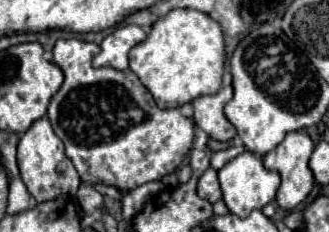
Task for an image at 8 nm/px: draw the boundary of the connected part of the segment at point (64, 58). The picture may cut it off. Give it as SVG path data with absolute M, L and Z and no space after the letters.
M71 37L71 39L59 39L59 41L55 43L55 47L53 47L53 63L57 63L57 65L63 69L65 81L63 81L61 89L53 95L53 99L51 99L51 103L49 103L49 111L47 111L49 121L51 121L51 125L53 125L53 131L55 131L57 137L63 141L65 153L67 153L67 157L75 163L75 169L77 169L77 173L79 173L79 177L81 177L83 183L89 183L89 185L115 185L115 187L119 187L119 189L131 191L131 189L135 189L135 187L139 187L139 185L143 185L143 183L163 179L167 173L171 173L171 171L175 171L175 169L181 167L181 163L183 163L183 159L185 159L189 147L193 145L193 137L195 137L193 121L191 121L191 119L185 119L185 117L179 113L179 109L165 109L165 111L159 109L159 107L155 105L151 93L147 91L147 87L137 79L137 75L135 75L133 71L117 71L117 69L113 69L113 67L99 67L99 69L95 69L95 67L91 65L91 61L93 61L93 57L95 57L97 53L99 53L99 45L97 45L97 43L89 43L89 41L75 39L75 37Z

